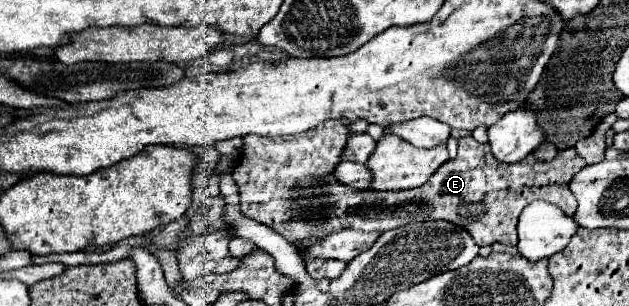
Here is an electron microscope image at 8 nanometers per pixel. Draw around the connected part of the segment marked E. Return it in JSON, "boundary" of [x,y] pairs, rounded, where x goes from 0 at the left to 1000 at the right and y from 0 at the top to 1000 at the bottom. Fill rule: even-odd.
{"boundary":[[[521,392],[509,412],[467,444],[455,448],[417,448],[407,438],[388,444],[388,484],[378,536],[372,542],[369,582],[375,588],[382,614],[382,680],[391,706],[423,732],[426,745],[439,752],[445,771],[452,771],[461,791],[496,791],[512,784],[528,758],[563,745],[563,752],[604,752],[614,758],[620,745],[645,739],[649,725],[671,725],[671,719],[712,719],[719,732],[734,739],[747,758],[747,771],[757,784],[760,804],[795,791],[801,804],[820,804],[824,765],[820,732],[827,693],[849,654],[868,654],[893,680],[900,706],[913,706],[916,693],[916,647],[906,627],[903,601],[922,562],[932,549],[932,523],[916,503],[913,484],[887,490],[878,529],[859,529],[849,516],[849,503],[839,503],[833,523],[820,536],[804,536],[785,516],[776,471],[760,471],[750,444],[728,451],[728,516],[719,529],[709,529],[693,556],[687,582],[668,621],[639,621],[639,627],[610,627],[598,634],[591,621],[560,621],[553,608],[541,608],[534,582],[528,582],[528,542],[541,529],[541,503],[553,458],[553,418],[544,399]]]}

